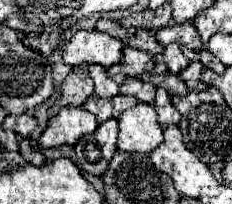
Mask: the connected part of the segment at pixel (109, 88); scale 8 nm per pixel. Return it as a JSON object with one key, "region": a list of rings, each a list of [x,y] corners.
{"region":[[[89,65],[89,77],[95,83],[95,95],[101,99],[111,99],[121,93],[121,83],[125,77],[121,75],[107,75],[107,69],[103,65]]]}

